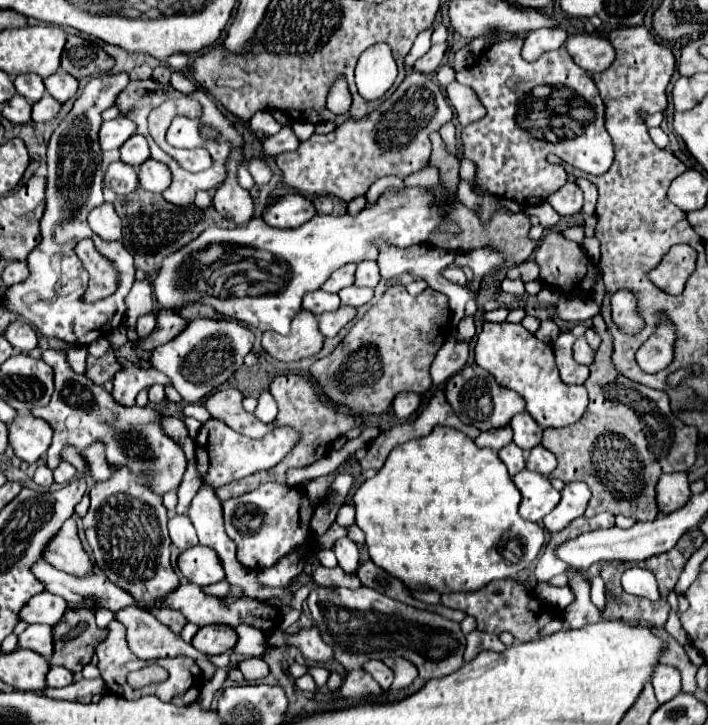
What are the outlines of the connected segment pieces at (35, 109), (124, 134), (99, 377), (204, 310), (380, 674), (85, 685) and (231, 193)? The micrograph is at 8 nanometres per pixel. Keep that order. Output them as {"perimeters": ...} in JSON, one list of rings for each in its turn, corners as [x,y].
{"perimeters":[[[[44,94],[44,98],[40,98],[38,102],[32,104],[32,120],[48,122],[60,112],[60,108],[62,108],[62,104],[58,100],[54,100],[50,94]]],[[[114,118],[108,122],[102,122],[100,132],[98,132],[98,144],[100,150],[116,150],[120,148],[132,134],[136,132],[136,126],[132,126],[132,122],[128,122],[128,118]]],[[[104,354],[104,358],[94,358],[88,356],[88,372],[86,376],[94,382],[94,384],[104,384],[106,380],[112,380],[114,374],[120,370],[120,362],[116,360],[114,354]]],[[[188,302],[186,306],[182,306],[182,308],[176,310],[176,312],[180,312],[186,320],[188,320],[188,318],[196,318],[196,316],[220,316],[220,314],[216,314],[210,306],[198,304],[198,302]]],[[[368,660],[364,664],[366,672],[372,674],[372,678],[380,684],[382,690],[388,690],[392,686],[392,680],[394,680],[394,672],[382,662],[382,660]]],[[[94,678],[94,680],[78,680],[70,686],[64,688],[46,688],[48,698],[60,698],[60,700],[76,700],[76,702],[92,702],[92,696],[104,694],[104,680]]],[[[234,150],[232,158],[228,162],[228,176],[218,186],[218,190],[214,194],[214,208],[218,212],[222,212],[222,216],[226,220],[234,222],[236,226],[246,226],[254,218],[254,214],[252,214],[254,204],[252,204],[252,198],[250,198],[248,190],[238,186],[238,182],[234,178],[234,170],[240,162],[242,162],[242,152]]]]}

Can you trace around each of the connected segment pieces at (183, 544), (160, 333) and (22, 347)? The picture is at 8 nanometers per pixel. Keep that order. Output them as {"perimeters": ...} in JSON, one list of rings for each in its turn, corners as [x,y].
{"perimeters":[[[[174,516],[174,518],[170,518],[168,520],[168,530],[170,530],[172,544],[178,546],[180,550],[186,550],[186,548],[198,544],[196,530],[194,530],[194,526],[192,526],[188,516]]],[[[160,308],[158,316],[156,316],[156,328],[146,338],[140,338],[136,342],[136,348],[144,350],[144,352],[152,352],[158,346],[162,346],[164,342],[170,342],[176,334],[180,334],[180,330],[184,330],[184,326],[186,326],[184,318],[180,318],[172,310]]],[[[16,320],[12,322],[6,332],[4,332],[6,340],[20,352],[30,352],[36,346],[36,332],[32,330],[32,326],[24,320]]]]}

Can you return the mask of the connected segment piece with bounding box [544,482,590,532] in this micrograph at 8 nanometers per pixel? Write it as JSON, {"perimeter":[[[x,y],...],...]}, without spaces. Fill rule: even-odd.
{"perimeter":[[[582,482],[566,484],[562,490],[562,500],[558,506],[544,518],[544,526],[548,532],[560,532],[564,526],[568,526],[572,520],[580,518],[586,510],[586,504],[590,500],[590,490]]]}

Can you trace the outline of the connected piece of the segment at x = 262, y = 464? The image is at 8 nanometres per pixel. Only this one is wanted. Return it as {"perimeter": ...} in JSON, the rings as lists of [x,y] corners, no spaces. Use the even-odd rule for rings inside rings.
{"perimeter":[[[216,418],[202,424],[200,436],[196,438],[196,442],[200,442],[202,436],[206,438],[208,456],[196,456],[196,472],[198,472],[198,478],[202,480],[202,486],[212,486],[214,490],[234,480],[246,478],[258,470],[268,470],[276,466],[288,454],[288,450],[296,444],[296,432],[288,428],[280,428],[260,440],[252,440],[234,432],[232,428],[228,428],[224,422]]]}

